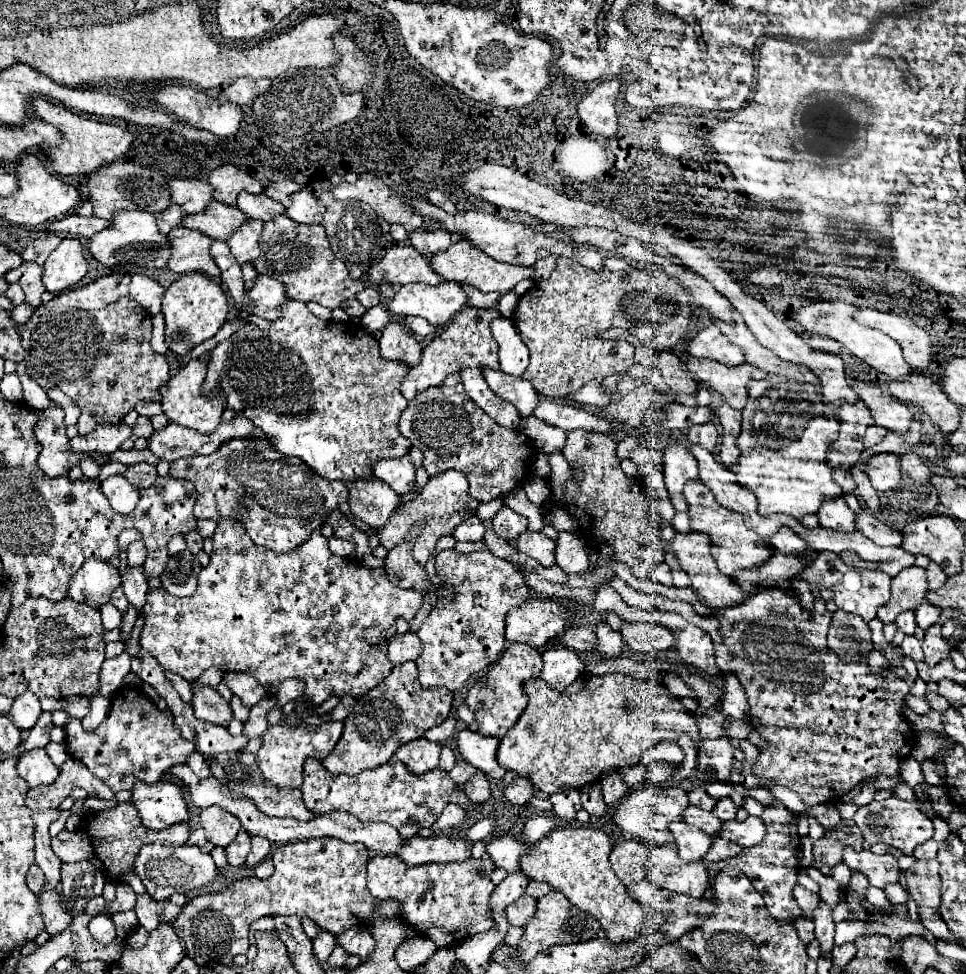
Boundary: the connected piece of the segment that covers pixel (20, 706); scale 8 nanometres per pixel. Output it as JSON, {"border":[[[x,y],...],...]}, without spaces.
{"border":[[[25,692],[21,696],[15,698],[13,702],[13,708],[11,708],[11,718],[15,722],[17,728],[21,730],[29,730],[35,726],[35,722],[39,720],[41,716],[41,704],[39,704],[39,698],[33,694],[33,692]]]}

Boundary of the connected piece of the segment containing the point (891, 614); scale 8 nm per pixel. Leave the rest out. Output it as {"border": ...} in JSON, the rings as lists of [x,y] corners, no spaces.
{"border":[[[919,566],[903,568],[899,576],[891,578],[891,598],[887,604],[883,604],[877,612],[877,618],[883,620],[883,624],[893,622],[897,614],[905,610],[915,610],[921,598],[927,594],[927,580],[925,570]]]}

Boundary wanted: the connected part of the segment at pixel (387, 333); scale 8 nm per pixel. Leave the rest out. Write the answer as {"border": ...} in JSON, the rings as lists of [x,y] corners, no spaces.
{"border":[[[391,320],[385,326],[379,346],[381,346],[381,356],[387,360],[401,360],[401,362],[413,366],[421,358],[419,342],[411,334],[411,330],[399,320]]]}

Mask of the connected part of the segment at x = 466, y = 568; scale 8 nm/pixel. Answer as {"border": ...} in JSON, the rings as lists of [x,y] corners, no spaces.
{"border":[[[453,548],[443,550],[437,556],[437,574],[444,576],[443,586],[455,589],[457,598],[445,600],[441,592],[437,592],[439,602],[417,632],[423,642],[423,654],[415,662],[423,688],[445,686],[455,692],[499,658],[505,648],[505,616],[529,598],[529,586],[511,562],[489,550],[471,554],[461,554]]]}

